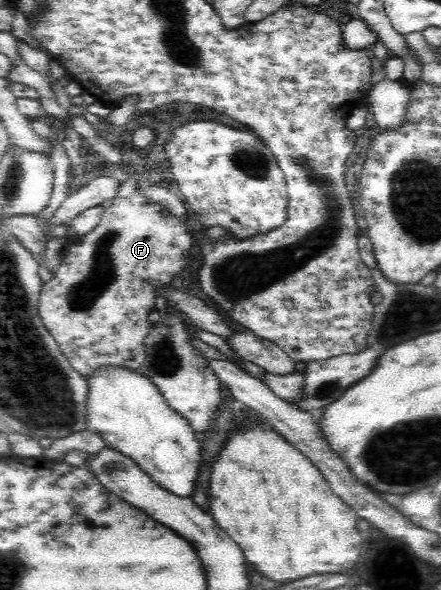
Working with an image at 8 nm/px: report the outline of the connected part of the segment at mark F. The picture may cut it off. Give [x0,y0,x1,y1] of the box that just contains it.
[37,188,195,378]

